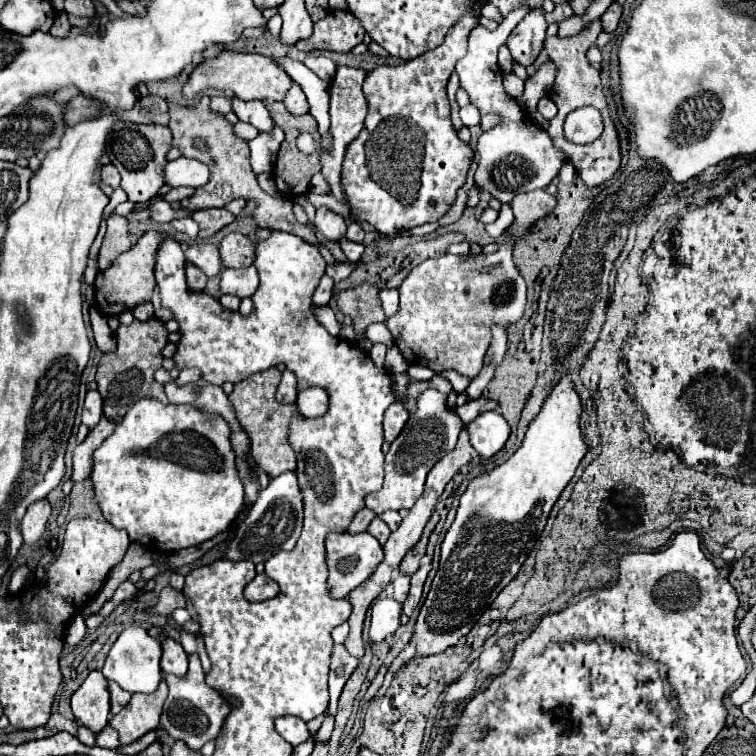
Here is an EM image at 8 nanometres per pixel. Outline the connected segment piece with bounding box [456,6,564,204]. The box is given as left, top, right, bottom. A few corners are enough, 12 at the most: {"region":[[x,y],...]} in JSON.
{"region":[[524,18],[476,26],[460,88],[500,124],[478,138],[474,186],[500,204],[546,188],[564,152],[502,86],[498,48]]}

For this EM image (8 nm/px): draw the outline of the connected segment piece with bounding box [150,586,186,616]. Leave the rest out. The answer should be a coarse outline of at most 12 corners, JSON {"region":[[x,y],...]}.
{"region":[[166,586],[160,602],[150,610],[154,614],[172,614],[186,606],[182,592]]}

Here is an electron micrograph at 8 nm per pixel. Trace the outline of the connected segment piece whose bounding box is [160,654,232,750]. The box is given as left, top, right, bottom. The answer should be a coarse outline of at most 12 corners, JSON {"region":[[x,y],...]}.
{"region":[[198,654],[188,672],[164,676],[160,726],[200,750],[232,706],[206,684]]}

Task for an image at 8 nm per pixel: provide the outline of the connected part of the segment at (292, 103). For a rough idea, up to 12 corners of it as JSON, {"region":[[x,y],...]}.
{"region":[[292,86],[284,106],[294,116],[308,112],[302,88]]}

